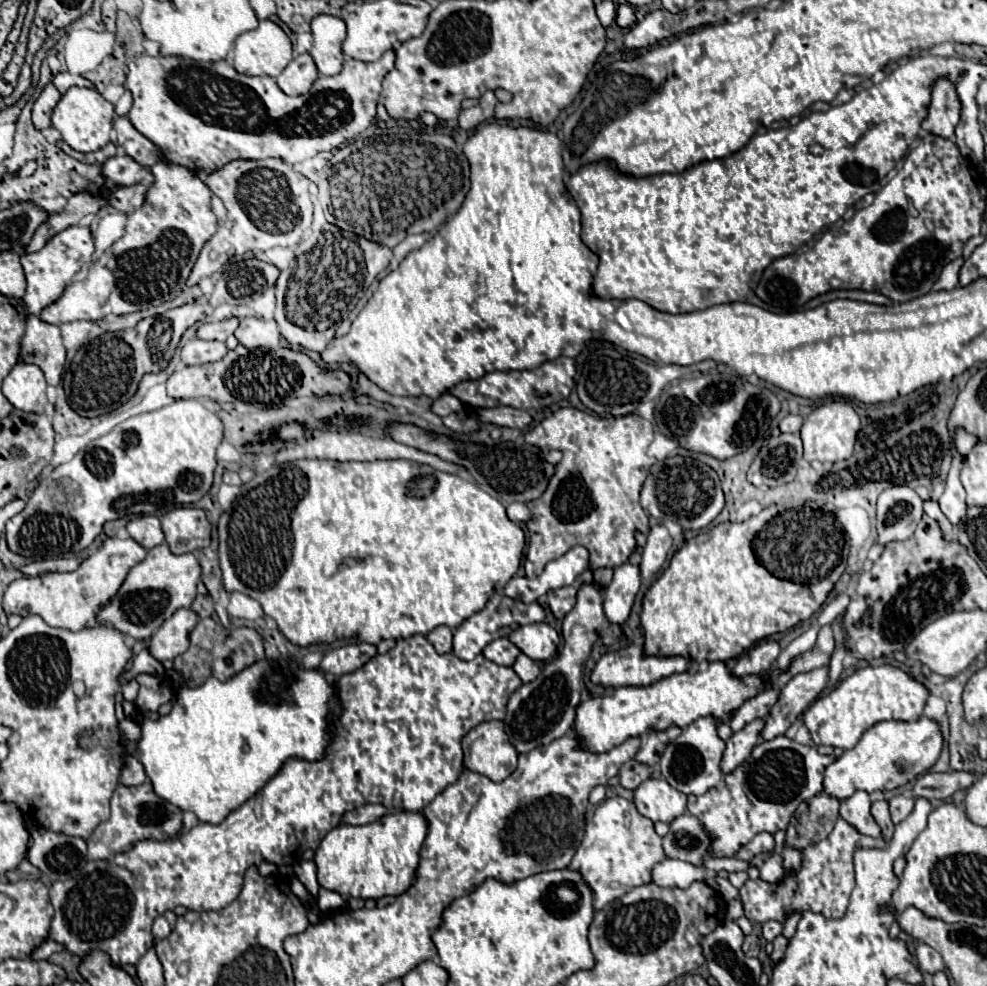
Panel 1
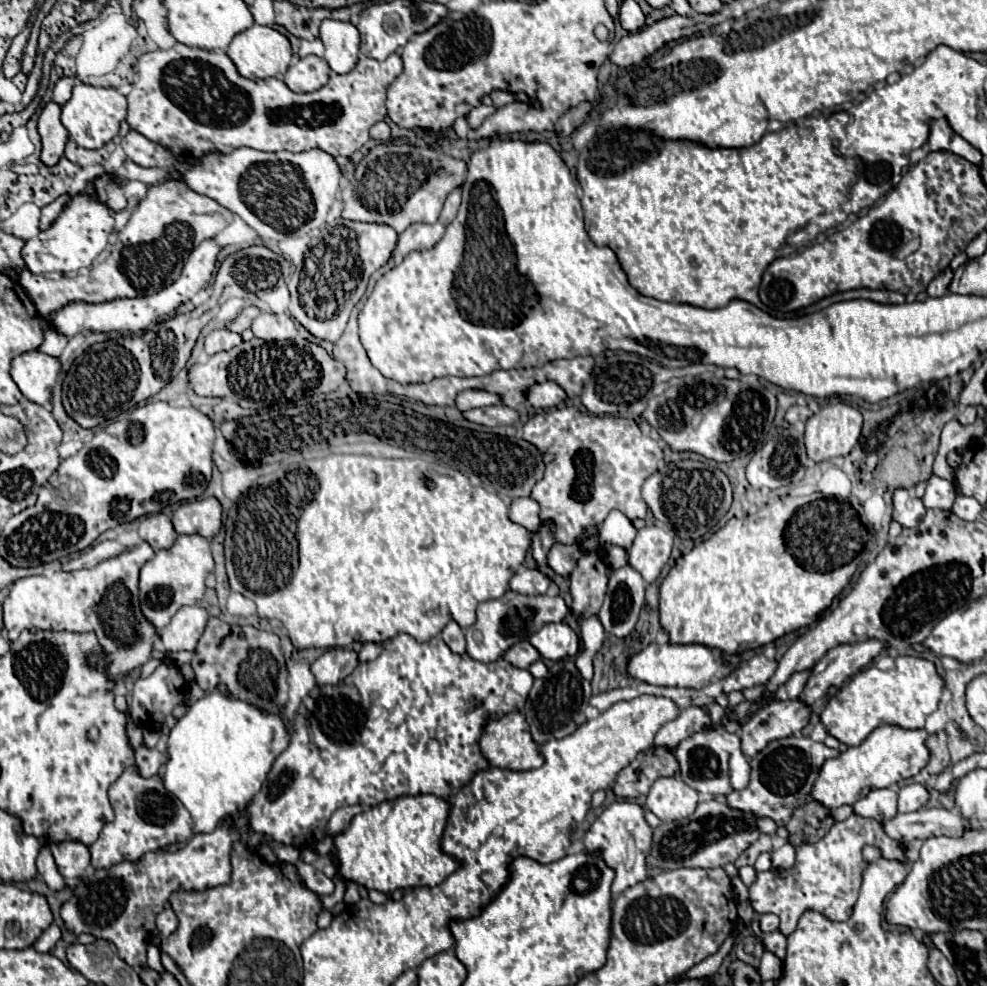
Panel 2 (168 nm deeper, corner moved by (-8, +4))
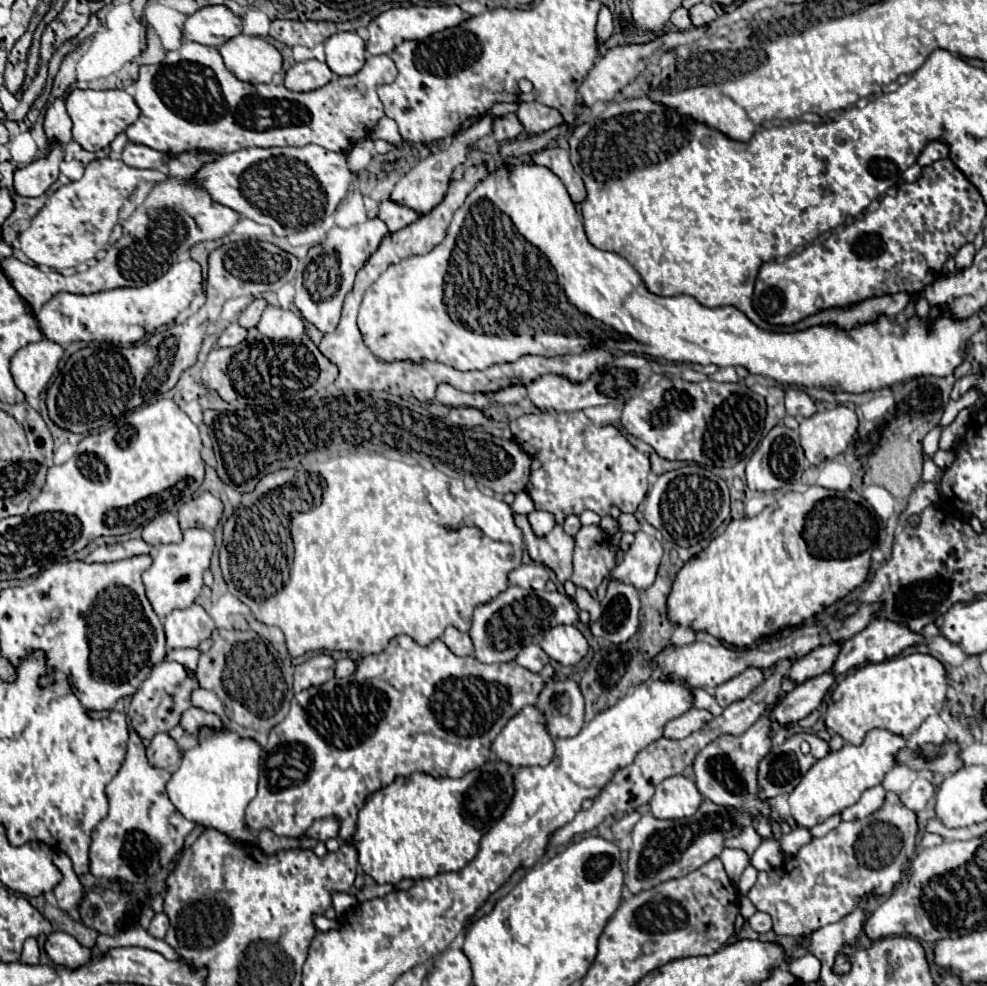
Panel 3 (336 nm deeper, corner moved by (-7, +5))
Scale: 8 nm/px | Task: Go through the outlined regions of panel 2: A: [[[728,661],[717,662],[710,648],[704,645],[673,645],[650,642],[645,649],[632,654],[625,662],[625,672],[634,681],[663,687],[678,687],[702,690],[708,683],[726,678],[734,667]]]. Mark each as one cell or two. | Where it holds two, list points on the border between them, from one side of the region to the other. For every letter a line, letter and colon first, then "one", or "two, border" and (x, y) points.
A: one

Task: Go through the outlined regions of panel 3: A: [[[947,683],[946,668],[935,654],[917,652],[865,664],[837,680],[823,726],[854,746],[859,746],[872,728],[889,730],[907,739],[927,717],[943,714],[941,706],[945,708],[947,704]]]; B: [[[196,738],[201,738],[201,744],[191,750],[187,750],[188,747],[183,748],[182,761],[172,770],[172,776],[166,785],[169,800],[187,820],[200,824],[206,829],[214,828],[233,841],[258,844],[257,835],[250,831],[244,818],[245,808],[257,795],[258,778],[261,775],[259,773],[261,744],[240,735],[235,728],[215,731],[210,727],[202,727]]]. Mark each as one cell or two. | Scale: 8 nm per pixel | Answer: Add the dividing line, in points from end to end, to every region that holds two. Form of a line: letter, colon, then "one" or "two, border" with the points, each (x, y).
A: one
B: one

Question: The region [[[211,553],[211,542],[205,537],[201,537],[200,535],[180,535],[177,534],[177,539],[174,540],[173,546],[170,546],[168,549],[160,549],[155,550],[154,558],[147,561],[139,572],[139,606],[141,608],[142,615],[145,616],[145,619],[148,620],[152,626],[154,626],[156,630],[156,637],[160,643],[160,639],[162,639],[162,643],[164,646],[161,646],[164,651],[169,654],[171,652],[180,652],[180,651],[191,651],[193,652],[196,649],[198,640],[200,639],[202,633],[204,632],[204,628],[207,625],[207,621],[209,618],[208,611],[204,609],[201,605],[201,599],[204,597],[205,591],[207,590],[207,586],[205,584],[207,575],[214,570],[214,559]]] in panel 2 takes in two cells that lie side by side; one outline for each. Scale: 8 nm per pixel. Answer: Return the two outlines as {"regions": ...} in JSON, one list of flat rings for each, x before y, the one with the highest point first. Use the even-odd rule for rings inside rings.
{"regions":[[[180,535,168,549,155,550,154,558,147,561,139,572,139,606,142,615,154,626,156,632,166,627,170,619,184,606,199,605,207,586,207,575,214,570,214,559,211,553,211,542,200,535]],[[201,605,181,607,166,627,156,632,159,643,160,639,164,643,162,649,167,654,177,651,193,652,205,630,208,615,208,611]]]}

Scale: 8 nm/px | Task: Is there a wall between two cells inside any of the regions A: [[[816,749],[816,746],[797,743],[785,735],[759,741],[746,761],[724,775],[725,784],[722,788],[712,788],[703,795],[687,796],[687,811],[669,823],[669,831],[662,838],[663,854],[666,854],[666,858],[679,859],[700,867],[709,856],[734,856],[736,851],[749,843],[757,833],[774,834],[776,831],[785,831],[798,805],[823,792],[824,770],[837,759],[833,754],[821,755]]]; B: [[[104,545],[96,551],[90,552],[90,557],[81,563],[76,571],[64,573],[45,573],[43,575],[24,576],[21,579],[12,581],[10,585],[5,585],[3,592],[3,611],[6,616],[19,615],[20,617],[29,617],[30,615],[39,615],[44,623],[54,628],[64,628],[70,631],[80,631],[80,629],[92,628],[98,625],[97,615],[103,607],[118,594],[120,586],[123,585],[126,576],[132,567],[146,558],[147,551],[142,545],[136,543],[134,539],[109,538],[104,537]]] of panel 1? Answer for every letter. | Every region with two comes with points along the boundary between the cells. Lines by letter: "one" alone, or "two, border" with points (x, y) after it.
A: two, border (687, 811), (691, 812), (701, 822), (711, 838), (709, 847), (711, 855)
B: one

